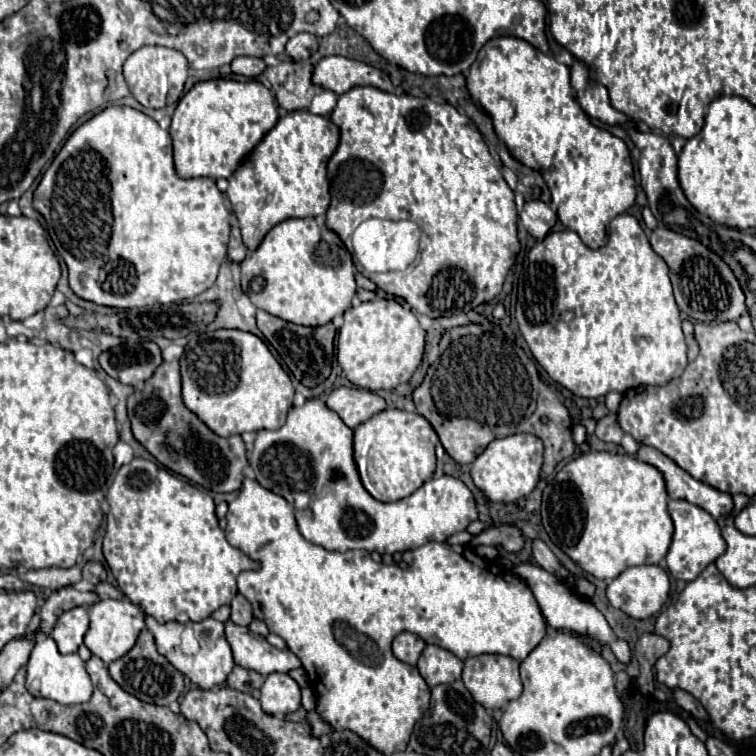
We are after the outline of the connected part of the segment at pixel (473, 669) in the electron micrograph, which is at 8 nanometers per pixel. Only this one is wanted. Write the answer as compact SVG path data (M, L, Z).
M479 655L465 661L465 687L487 711L501 709L521 695L519 661L505 655Z

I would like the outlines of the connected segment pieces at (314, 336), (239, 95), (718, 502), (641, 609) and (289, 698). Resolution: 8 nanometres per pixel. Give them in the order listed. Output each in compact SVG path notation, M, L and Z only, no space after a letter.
M257 309L257 327L265 335L265 339L273 345L273 349L281 355L281 359L291 369L295 379L299 379L305 387L317 387L321 381L329 377L333 361L333 337L335 337L333 323L321 327L303 327Z
M209 79L199 81L187 91L171 119L173 161L179 177L229 177L239 161L263 139L263 135L277 123L277 101L261 81L233 81Z
M639 445L637 459L657 467L663 473L671 499L685 499L711 513L715 519L721 515L729 515L733 511L733 501L729 493L717 491L711 485L693 479L685 469L681 469L673 459L669 459L655 447Z
M659 565L629 567L609 583L607 597L631 619L653 617L669 597L669 575Z
M271 673L263 687L259 703L269 715L287 715L301 707L299 685L287 673Z

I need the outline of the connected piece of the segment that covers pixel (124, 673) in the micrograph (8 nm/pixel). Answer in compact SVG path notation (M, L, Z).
M143 629L135 647L123 655L121 659L113 661L107 665L111 677L119 683L121 689L125 689L127 693L135 695L137 699L145 701L145 703L155 703L155 705L169 705L173 701L177 701L185 689L185 683L183 683L183 675L155 649L155 641L153 641L153 635Z

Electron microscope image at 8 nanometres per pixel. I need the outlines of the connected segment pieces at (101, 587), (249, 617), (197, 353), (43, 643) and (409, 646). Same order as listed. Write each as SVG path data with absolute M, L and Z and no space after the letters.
M99 583L95 591L99 593L101 599L123 599L123 597L125 597L121 589L117 589L117 587L109 585L109 583Z
M235 595L231 601L231 617L233 623L237 625L249 625L253 621L253 613L251 613L251 605L243 595Z
M217 329L197 333L181 357L183 403L211 431L231 437L245 431L277 429L285 423L293 403L293 385L267 345L253 333Z
M45 637L41 641L37 639L37 643L35 643L33 651L31 651L31 657L27 661L25 687L33 697L53 699L53 701L57 701L61 705L85 703L93 693L93 683L91 683L91 677L85 671L85 663L79 659L77 653L61 655L51 637Z
M405 631L393 639L393 655L407 665L415 665L423 649L425 649L425 641L413 633Z

